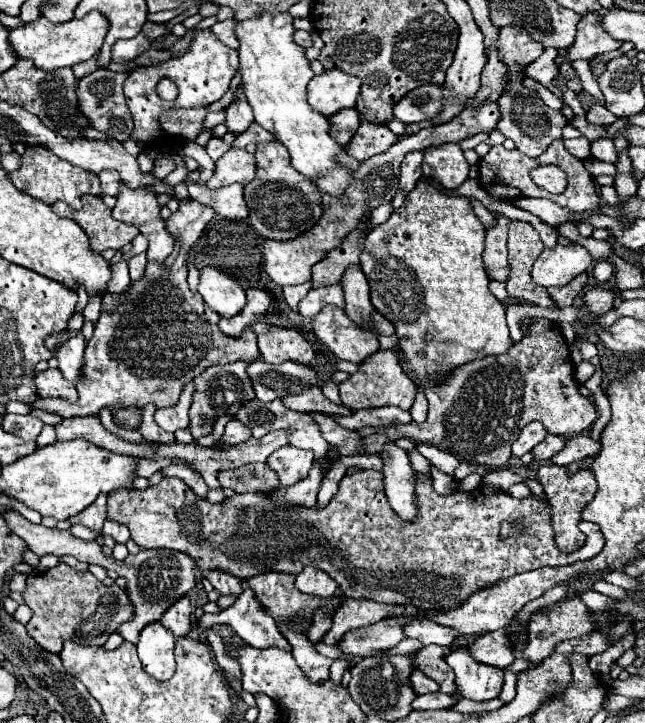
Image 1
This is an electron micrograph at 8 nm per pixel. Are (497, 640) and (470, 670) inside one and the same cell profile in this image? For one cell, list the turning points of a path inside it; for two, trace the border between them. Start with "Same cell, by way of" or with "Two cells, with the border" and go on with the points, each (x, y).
Two cells, with the border (466, 647), (469, 650), (470, 656), (473, 657), (475, 661), (478, 661), (479, 663), (482, 663), (486, 666), (491, 665), (491, 667), (504, 670)

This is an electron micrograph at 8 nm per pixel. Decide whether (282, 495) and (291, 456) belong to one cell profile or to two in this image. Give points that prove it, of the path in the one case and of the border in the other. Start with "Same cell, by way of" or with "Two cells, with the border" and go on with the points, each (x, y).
Two cells, with the border (280, 486), (292, 487), (305, 479), (313, 466), (314, 458)

